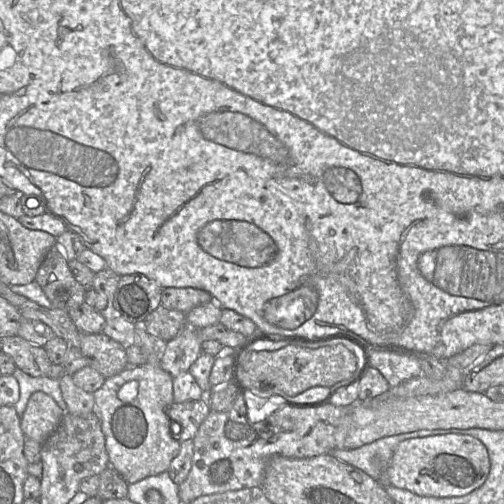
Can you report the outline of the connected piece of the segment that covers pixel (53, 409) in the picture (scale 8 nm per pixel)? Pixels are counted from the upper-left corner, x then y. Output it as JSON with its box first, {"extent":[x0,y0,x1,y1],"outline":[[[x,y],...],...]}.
{"extent":[21,392,64,444],"outline":[[[34,392],[21,416],[21,429],[25,438],[43,444],[63,416],[64,412],[51,396],[44,392]]]}

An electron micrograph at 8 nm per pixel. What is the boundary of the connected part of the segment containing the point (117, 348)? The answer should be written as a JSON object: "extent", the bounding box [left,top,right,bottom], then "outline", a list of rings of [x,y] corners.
{"extent":[79,333,128,379],"outline":[[[103,333],[81,334],[79,348],[88,359],[89,366],[98,371],[106,379],[121,373],[128,365],[126,347]]]}

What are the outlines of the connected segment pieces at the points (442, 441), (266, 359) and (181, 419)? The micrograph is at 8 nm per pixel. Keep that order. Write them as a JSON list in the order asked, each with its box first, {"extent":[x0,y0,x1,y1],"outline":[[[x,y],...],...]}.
[{"extent":[386,434,490,497],"outline":[[[446,434],[419,437],[404,440],[396,447],[386,470],[386,483],[419,496],[461,497],[480,488],[490,469],[487,448],[473,436]]]},{"extent":[237,339,368,404],"outline":[[[334,339],[310,345],[289,344],[272,350],[253,345],[251,350],[242,356],[237,380],[241,389],[251,390],[259,397],[280,395],[291,404],[319,403],[329,399],[334,390],[347,386],[356,378],[360,380],[368,366],[368,357],[368,353],[360,345],[346,339]]]},{"extent":[167,398,210,442],"outline":[[[206,398],[182,403],[173,402],[167,408],[172,437],[179,442],[193,440],[210,411]]]}]

